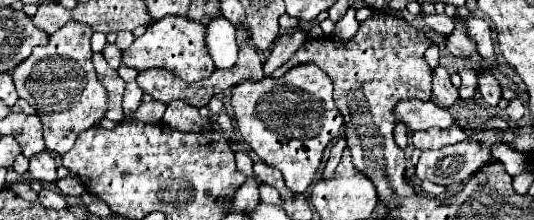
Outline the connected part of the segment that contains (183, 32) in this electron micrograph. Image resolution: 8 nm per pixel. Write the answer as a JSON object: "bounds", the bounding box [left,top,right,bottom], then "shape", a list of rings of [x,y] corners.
{"bounds":[123,16,215,82],"shape":[[[167,16],[161,18],[155,24],[147,26],[147,32],[141,38],[135,38],[133,44],[123,50],[123,64],[129,68],[135,68],[137,72],[147,68],[167,68],[177,78],[187,82],[197,82],[213,74],[215,64],[209,56],[207,42],[205,42],[207,26],[195,20],[189,20],[187,16]]]}

